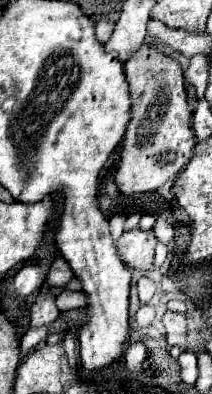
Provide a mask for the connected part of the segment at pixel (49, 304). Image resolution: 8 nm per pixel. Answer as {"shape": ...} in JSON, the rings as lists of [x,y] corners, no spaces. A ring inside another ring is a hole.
{"shape":[[[45,282],[37,294],[35,304],[31,306],[31,326],[43,326],[51,324],[59,318],[59,308],[55,304],[55,296],[51,296],[51,286]]]}

